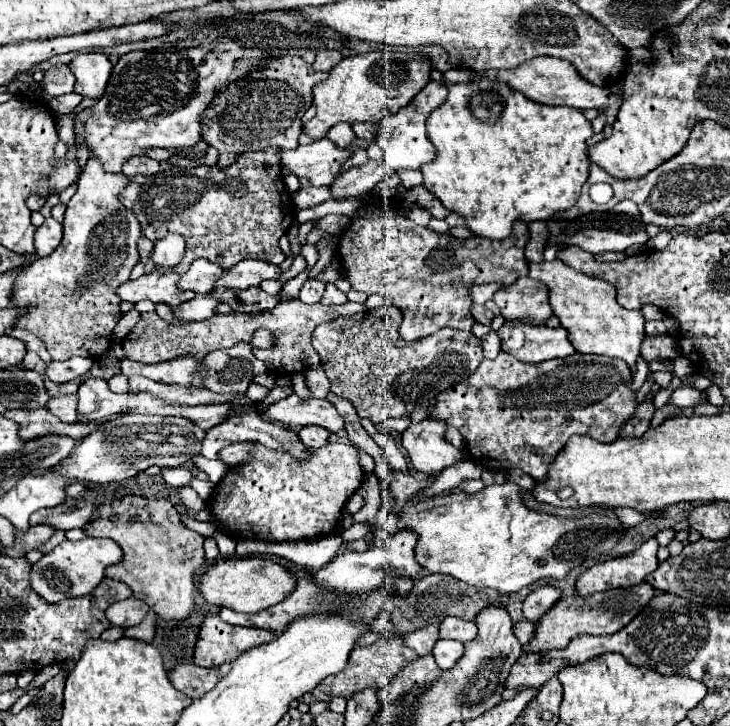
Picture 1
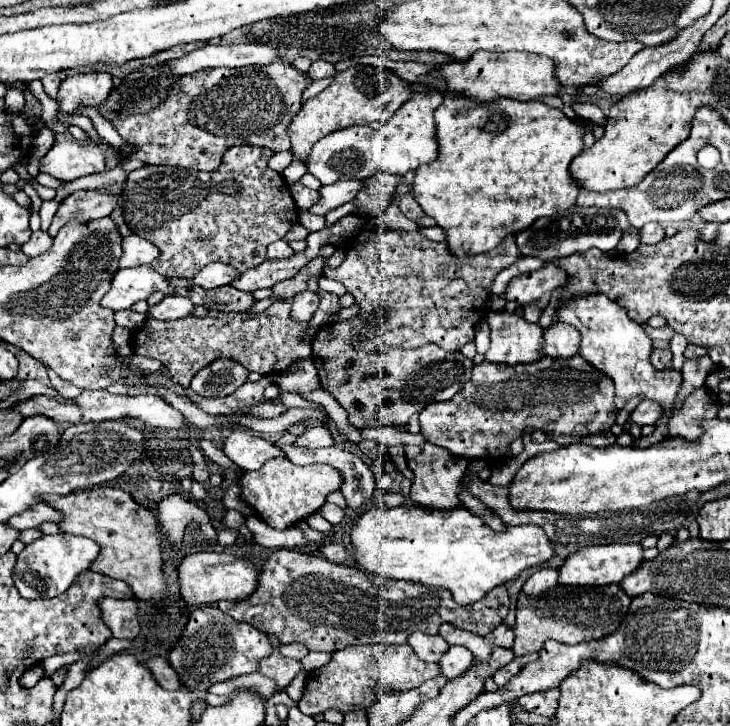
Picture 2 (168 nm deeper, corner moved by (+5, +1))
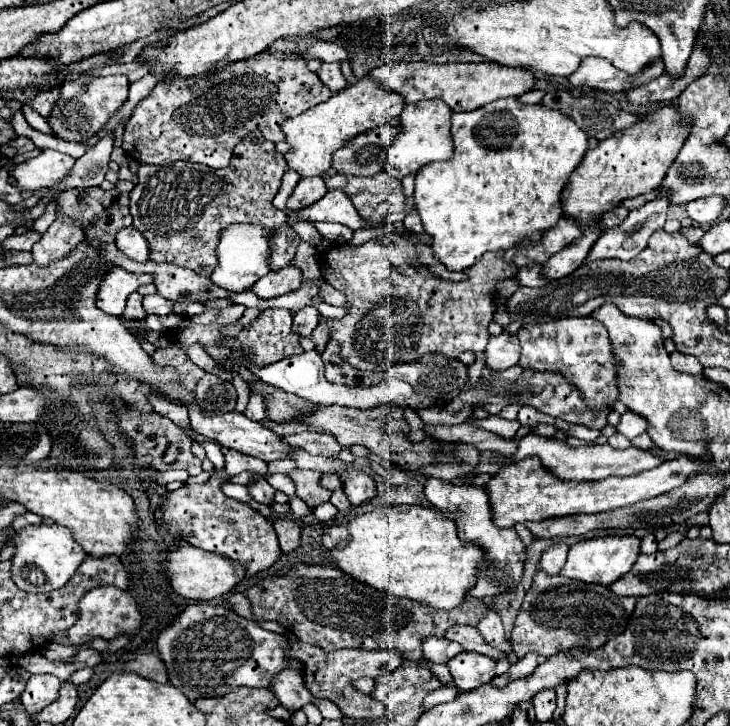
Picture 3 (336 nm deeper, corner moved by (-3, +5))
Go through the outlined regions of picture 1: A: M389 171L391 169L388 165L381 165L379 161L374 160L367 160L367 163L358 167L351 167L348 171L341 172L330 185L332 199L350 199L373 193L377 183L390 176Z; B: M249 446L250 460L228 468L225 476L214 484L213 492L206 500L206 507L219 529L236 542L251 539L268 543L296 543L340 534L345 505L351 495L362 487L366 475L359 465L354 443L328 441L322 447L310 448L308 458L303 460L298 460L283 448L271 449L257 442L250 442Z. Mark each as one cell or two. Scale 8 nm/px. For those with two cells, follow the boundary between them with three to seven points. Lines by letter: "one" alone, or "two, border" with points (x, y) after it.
A: one
B: one

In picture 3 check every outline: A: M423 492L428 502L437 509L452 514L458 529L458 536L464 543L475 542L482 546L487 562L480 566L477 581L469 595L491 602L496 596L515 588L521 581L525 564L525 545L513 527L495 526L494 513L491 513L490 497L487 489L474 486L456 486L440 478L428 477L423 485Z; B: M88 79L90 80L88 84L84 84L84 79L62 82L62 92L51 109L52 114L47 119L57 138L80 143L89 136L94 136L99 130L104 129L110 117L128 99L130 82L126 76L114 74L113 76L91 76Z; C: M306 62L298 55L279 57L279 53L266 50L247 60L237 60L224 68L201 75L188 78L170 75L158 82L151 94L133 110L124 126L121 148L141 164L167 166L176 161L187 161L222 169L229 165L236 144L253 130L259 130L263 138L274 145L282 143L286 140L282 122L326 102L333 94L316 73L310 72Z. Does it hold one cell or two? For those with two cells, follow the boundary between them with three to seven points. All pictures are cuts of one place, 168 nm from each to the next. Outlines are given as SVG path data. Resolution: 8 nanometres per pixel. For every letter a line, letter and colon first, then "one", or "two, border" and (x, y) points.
A: one
B: one
C: one

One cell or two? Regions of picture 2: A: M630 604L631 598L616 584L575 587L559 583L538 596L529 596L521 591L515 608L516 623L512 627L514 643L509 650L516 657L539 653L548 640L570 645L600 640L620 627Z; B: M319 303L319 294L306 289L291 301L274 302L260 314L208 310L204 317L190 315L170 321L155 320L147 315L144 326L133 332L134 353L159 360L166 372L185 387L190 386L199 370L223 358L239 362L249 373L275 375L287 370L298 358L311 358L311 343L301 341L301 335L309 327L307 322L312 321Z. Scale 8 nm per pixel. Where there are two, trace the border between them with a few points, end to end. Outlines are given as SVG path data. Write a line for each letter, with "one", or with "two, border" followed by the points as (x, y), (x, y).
A: one
B: two, border (291, 301), (289, 315), (295, 321), (306, 323)

